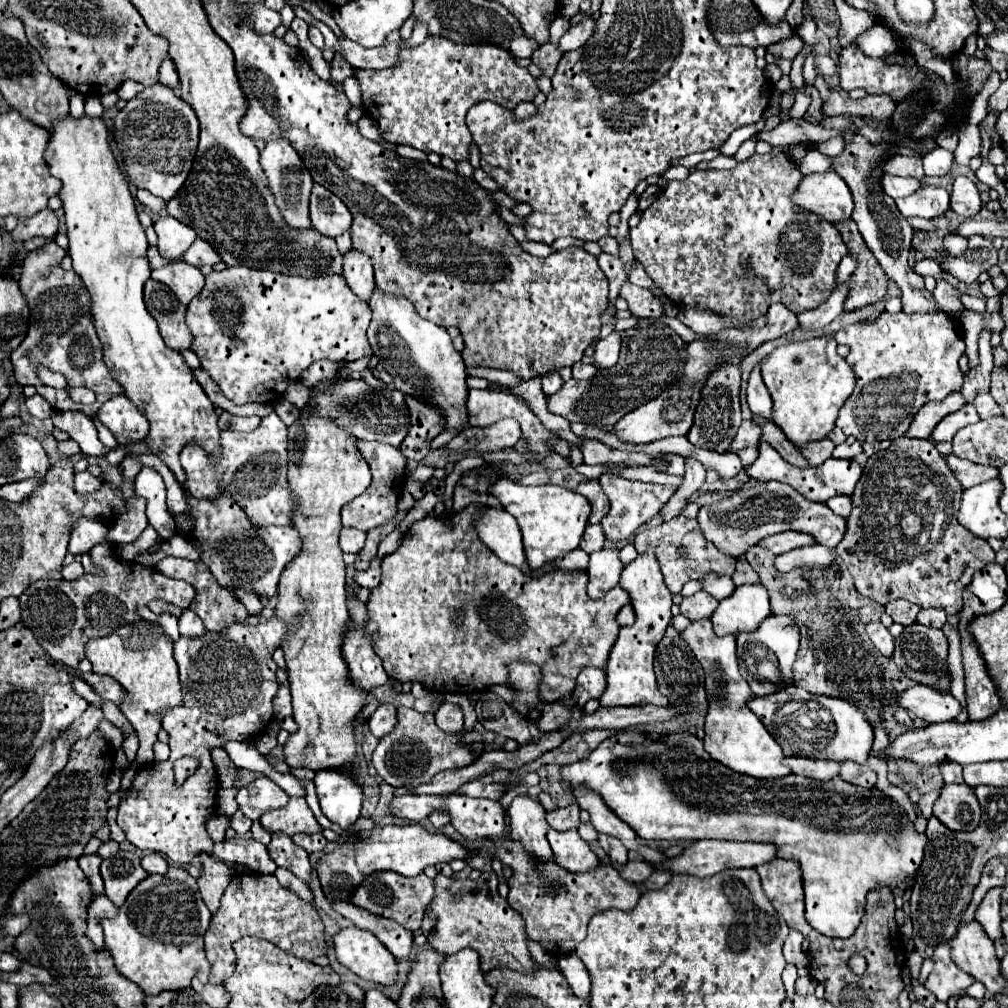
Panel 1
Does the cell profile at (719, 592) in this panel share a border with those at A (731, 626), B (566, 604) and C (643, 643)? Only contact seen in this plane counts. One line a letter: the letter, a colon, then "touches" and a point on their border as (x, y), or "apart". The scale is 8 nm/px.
A: touches (729, 595)
B: apart
C: apart

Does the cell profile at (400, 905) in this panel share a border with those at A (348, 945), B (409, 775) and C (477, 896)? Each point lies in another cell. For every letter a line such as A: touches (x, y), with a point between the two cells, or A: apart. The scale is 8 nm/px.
A: apart
B: apart
C: touches (434, 893)

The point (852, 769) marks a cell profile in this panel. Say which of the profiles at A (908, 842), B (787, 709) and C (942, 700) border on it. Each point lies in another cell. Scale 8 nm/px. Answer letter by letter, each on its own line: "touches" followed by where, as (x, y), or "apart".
A: touches (854, 784)
B: touches (853, 761)
C: apart

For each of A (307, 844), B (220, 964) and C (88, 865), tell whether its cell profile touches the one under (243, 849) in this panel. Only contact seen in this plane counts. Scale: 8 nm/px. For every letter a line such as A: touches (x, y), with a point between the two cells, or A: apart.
A: apart
B: touches (262, 873)
C: apart

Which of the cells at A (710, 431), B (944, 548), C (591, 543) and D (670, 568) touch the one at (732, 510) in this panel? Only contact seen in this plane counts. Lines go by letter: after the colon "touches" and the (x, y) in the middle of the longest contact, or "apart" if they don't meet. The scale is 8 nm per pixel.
A: apart
B: touches (844, 534)
C: apart
D: touches (711, 541)

